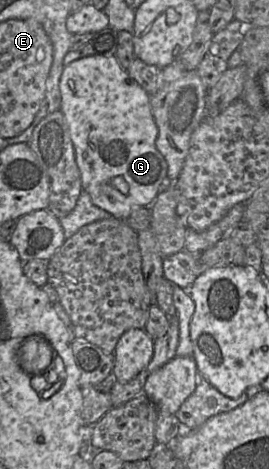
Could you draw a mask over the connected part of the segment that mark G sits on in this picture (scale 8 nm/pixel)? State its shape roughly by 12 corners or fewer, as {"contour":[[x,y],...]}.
{"contour":[[115,56],[64,66],[95,206],[124,221],[168,181],[150,95]]}

